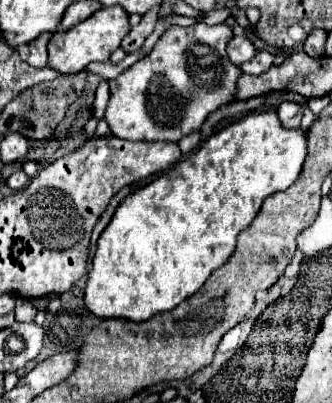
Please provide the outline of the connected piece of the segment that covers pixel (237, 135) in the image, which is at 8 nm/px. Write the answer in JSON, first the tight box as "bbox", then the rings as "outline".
{"bbox":[85,110,307,322],"outline":[[[273,110],[249,112],[239,122],[233,122],[233,124],[225,126],[223,130],[219,130],[217,134],[213,134],[201,148],[197,148],[197,152],[191,152],[187,158],[177,162],[171,170],[167,170],[167,174],[161,174],[151,184],[135,190],[133,194],[129,194],[127,198],[121,200],[121,204],[117,206],[111,222],[107,224],[107,228],[103,230],[101,238],[97,242],[97,250],[95,250],[95,256],[93,256],[93,268],[89,272],[89,280],[87,280],[87,286],[85,286],[85,304],[87,304],[87,308],[95,316],[101,316],[101,318],[129,318],[129,320],[135,320],[135,322],[149,320],[151,316],[155,316],[163,310],[175,308],[179,302],[183,302],[185,298],[195,294],[205,284],[205,280],[211,276],[213,270],[221,268],[231,258],[231,254],[235,252],[237,236],[253,222],[253,218],[261,210],[263,200],[267,196],[275,194],[275,192],[287,190],[297,180],[305,158],[307,158],[307,132],[301,130],[301,128],[283,128],[283,124],[279,120],[279,114],[273,112]]]}

